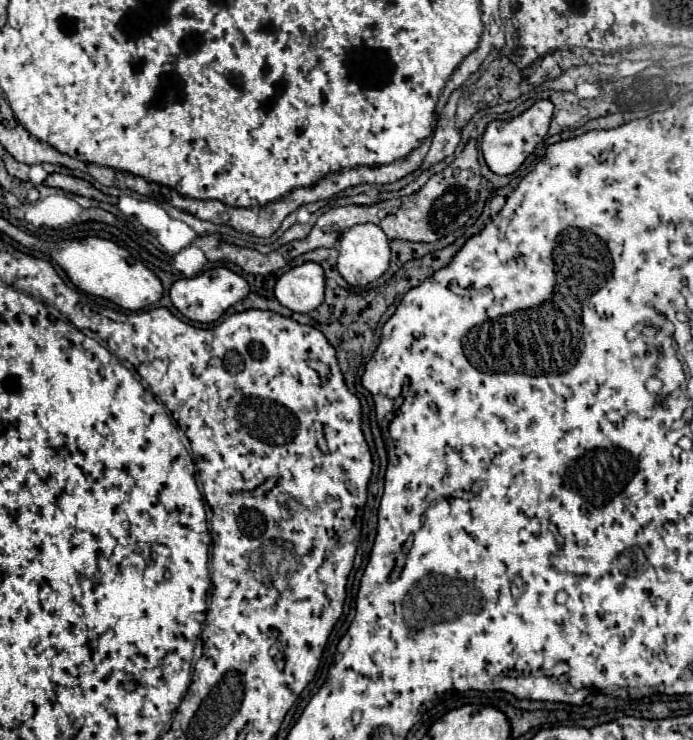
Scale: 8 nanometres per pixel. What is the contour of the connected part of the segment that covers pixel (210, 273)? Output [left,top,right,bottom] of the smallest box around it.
[171,268,249,324]

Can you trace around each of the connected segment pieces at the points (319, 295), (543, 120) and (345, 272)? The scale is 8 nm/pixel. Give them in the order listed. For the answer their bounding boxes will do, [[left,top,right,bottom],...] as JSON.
[[275,262,325,314],[481,100,553,176],[337,224,391,286]]

